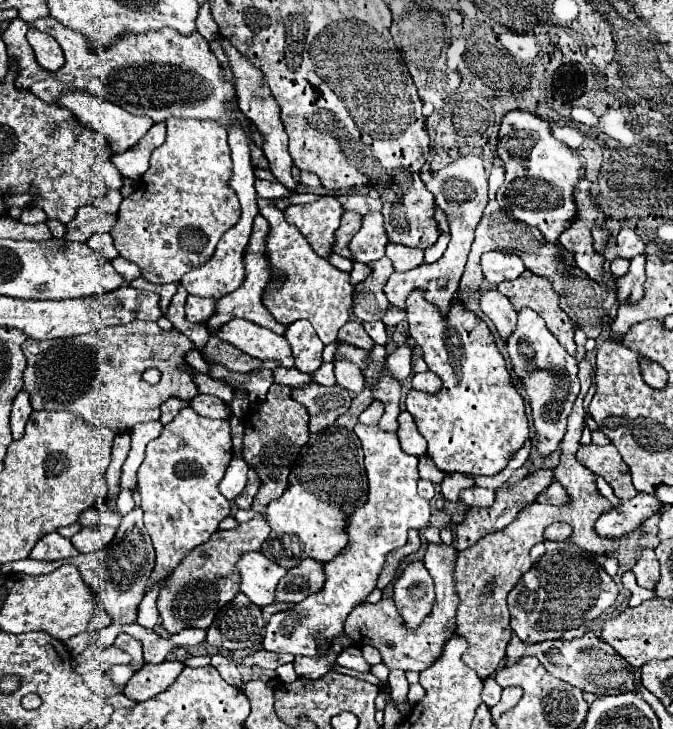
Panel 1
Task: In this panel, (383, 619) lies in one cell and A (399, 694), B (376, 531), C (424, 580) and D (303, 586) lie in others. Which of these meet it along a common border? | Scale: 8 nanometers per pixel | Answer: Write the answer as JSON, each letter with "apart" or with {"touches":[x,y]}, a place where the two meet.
{"A":{"touches":[398,668]},"B":{"touches":[349,614]},"C":{"touches":[430,609]},"D":"apart"}

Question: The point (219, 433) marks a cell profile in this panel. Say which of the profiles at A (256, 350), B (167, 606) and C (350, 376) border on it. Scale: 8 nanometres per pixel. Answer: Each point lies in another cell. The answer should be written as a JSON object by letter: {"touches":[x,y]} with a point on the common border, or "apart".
{"A":"apart","B":{"touches":[190,551]},"C":"apart"}

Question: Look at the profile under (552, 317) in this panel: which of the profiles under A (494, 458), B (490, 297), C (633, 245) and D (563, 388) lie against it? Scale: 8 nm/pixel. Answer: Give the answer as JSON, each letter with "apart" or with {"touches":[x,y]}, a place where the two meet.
{"A":"apart","B":{"touches":[506,298]},"C":"apart","D":{"touches":[549,330]}}

